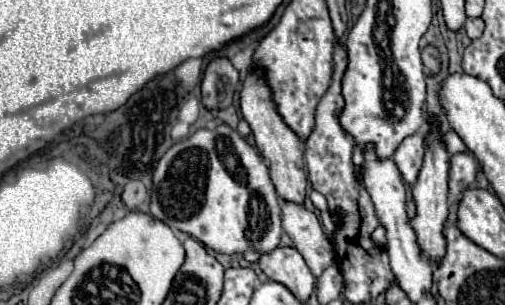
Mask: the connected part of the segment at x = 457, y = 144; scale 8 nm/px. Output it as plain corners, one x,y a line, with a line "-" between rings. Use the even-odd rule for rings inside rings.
448,130
446,132
446,150
450,154
456,154
456,152
466,152
470,154
470,150
466,148
466,144
460,140
460,136
454,132
454,130

